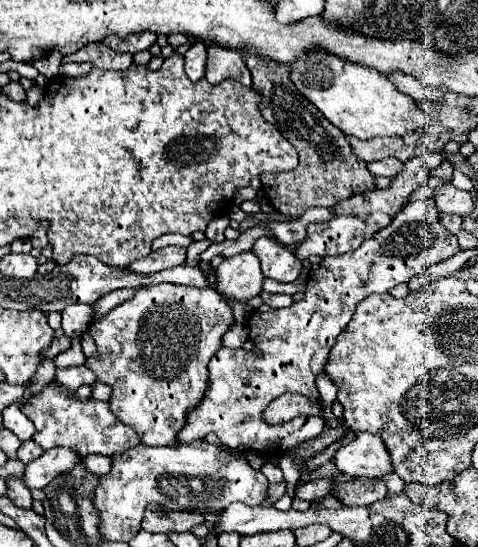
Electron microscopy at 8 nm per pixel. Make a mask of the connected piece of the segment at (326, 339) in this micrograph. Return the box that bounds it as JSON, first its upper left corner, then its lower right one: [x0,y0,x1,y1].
[178,199,460,457]

